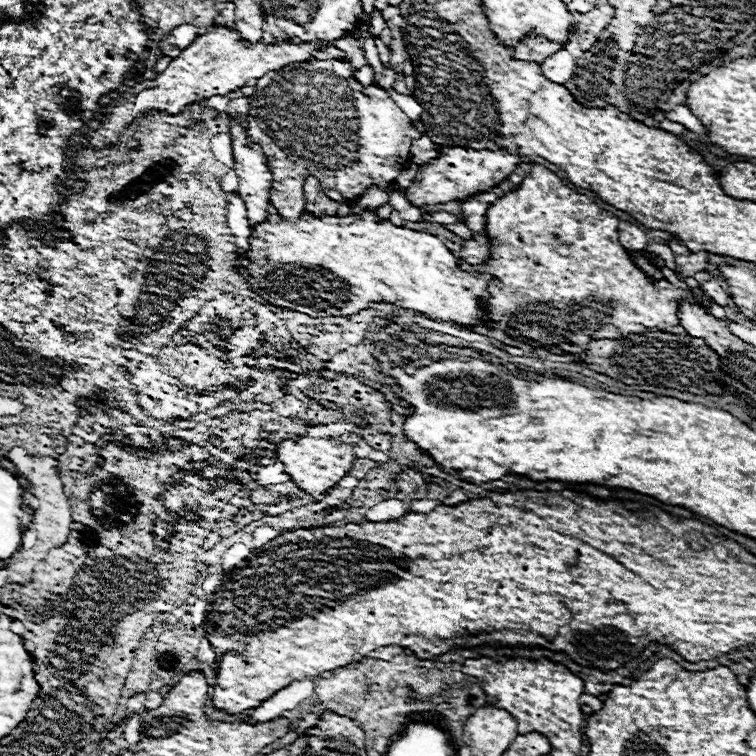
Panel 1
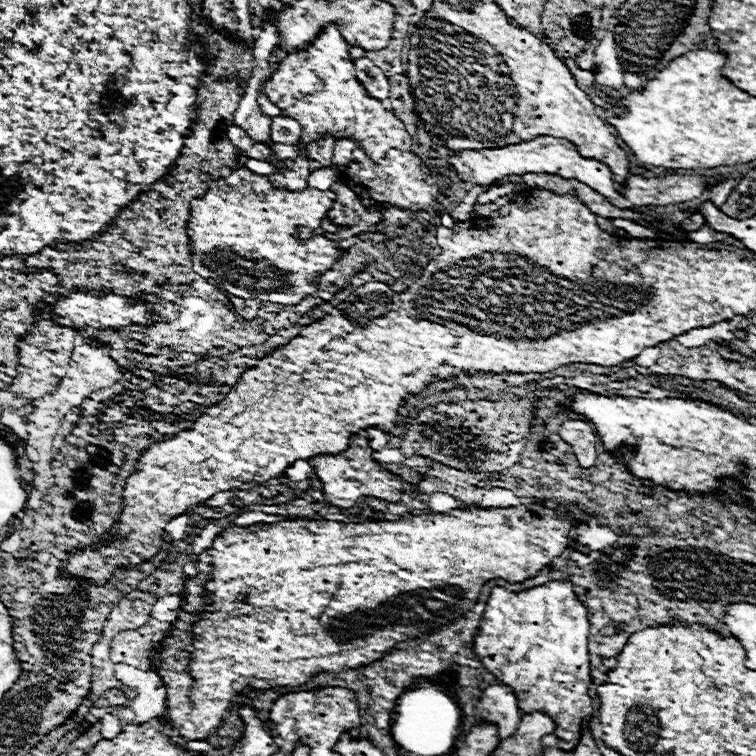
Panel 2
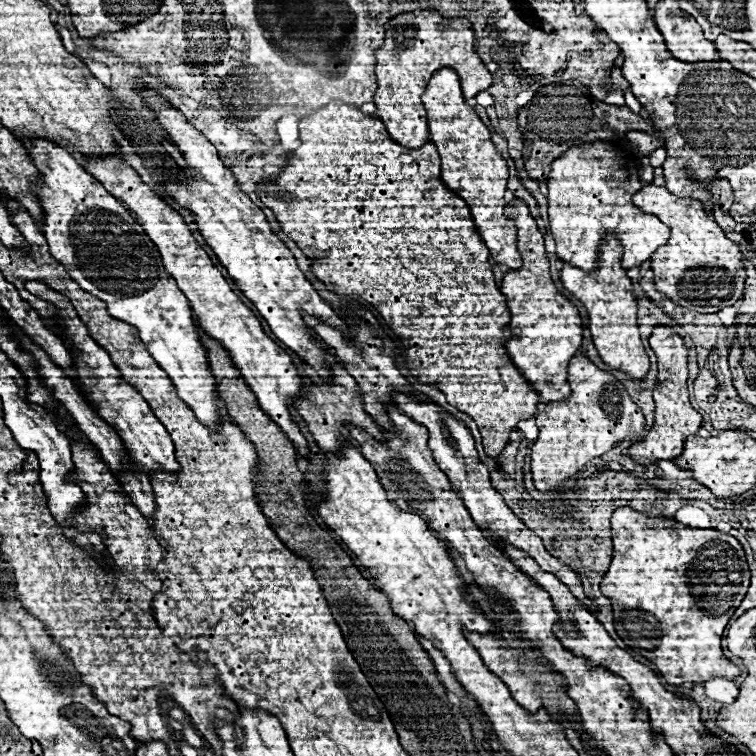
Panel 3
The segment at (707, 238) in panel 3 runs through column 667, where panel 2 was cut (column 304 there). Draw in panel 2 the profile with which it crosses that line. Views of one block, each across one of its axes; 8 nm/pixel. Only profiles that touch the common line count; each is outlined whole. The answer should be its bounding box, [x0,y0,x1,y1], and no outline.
[186,168,340,304]

